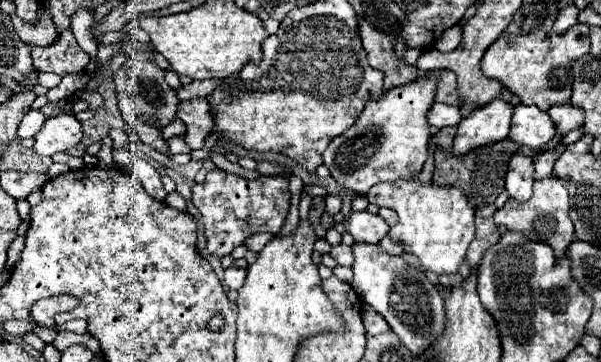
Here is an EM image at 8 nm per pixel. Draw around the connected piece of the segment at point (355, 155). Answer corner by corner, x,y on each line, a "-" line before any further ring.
421,77
413,81
413,85
389,89
389,93
383,95
379,101
369,101
369,105
365,105
365,109
357,117
357,121
345,133
341,133
341,137
335,137
325,149
323,165
331,171
331,177
341,187
357,195
365,195
377,183
395,183
399,179
417,177
429,155
427,145
429,145
431,133
429,133
429,123
425,119
425,113
429,111
433,97
435,97
435,79

